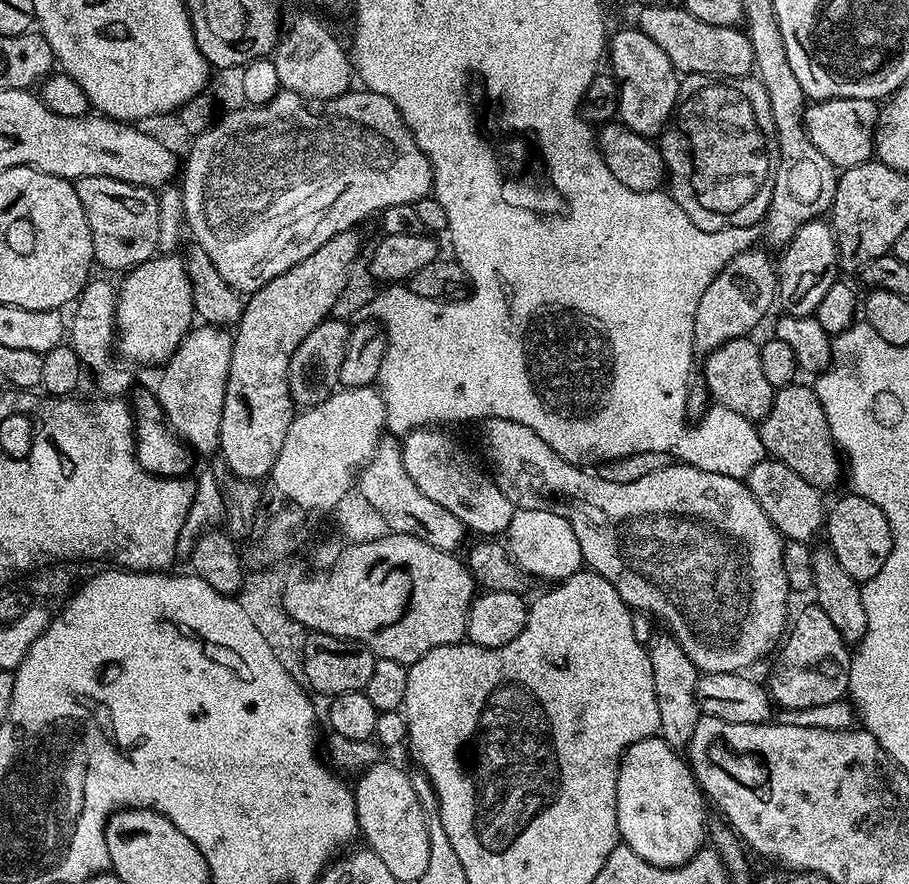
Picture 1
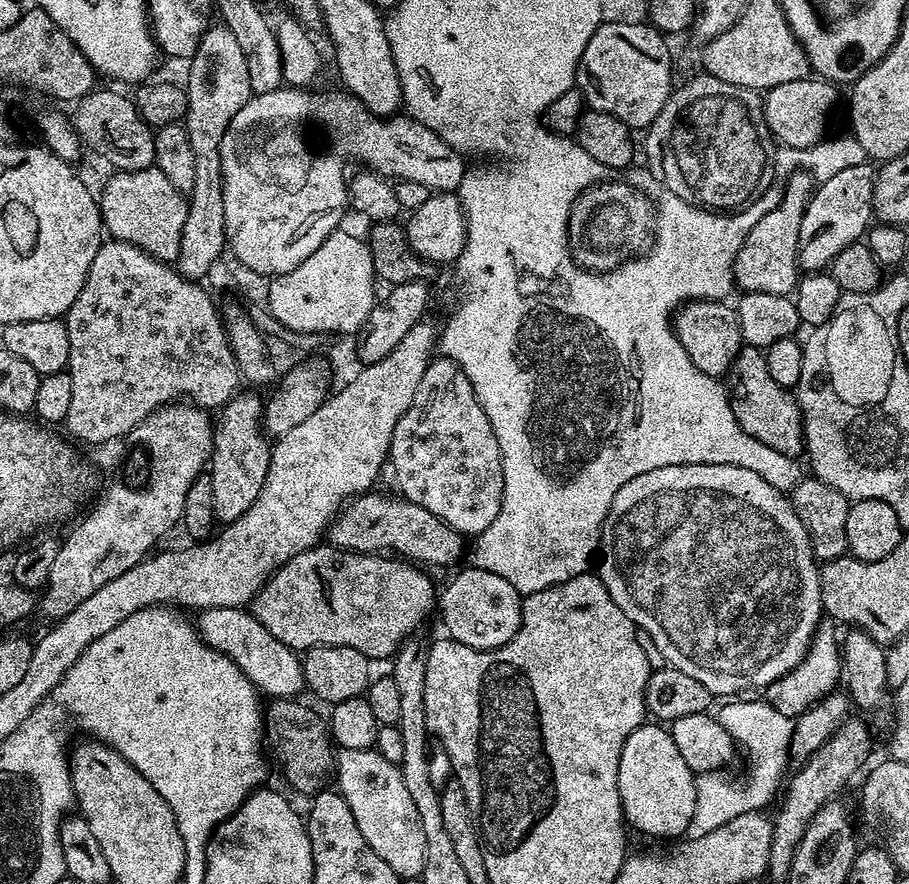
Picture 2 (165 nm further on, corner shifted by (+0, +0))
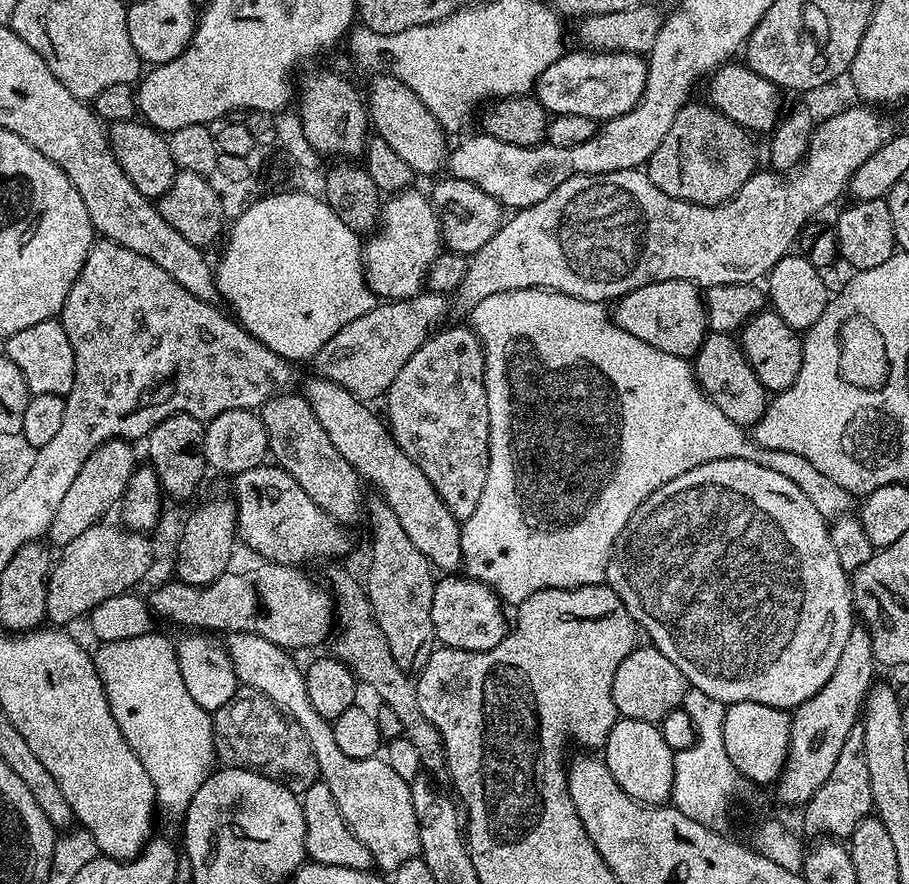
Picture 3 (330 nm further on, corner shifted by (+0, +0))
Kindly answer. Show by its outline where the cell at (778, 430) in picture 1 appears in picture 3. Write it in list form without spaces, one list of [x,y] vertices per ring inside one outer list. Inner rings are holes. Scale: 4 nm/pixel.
[[[709,331],[694,357],[694,371],[701,390],[714,402],[714,406],[718,406],[718,410],[722,410],[722,414],[726,414],[726,418],[730,418],[730,422],[754,426],[768,409],[769,393],[762,382],[758,382],[758,374],[754,374],[735,335]]]

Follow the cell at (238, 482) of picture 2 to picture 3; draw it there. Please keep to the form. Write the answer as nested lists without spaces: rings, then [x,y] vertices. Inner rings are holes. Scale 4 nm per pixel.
[[[231,499],[208,500],[188,516],[176,548],[175,575],[184,584],[210,584],[229,571],[232,547],[238,544],[236,508]]]

